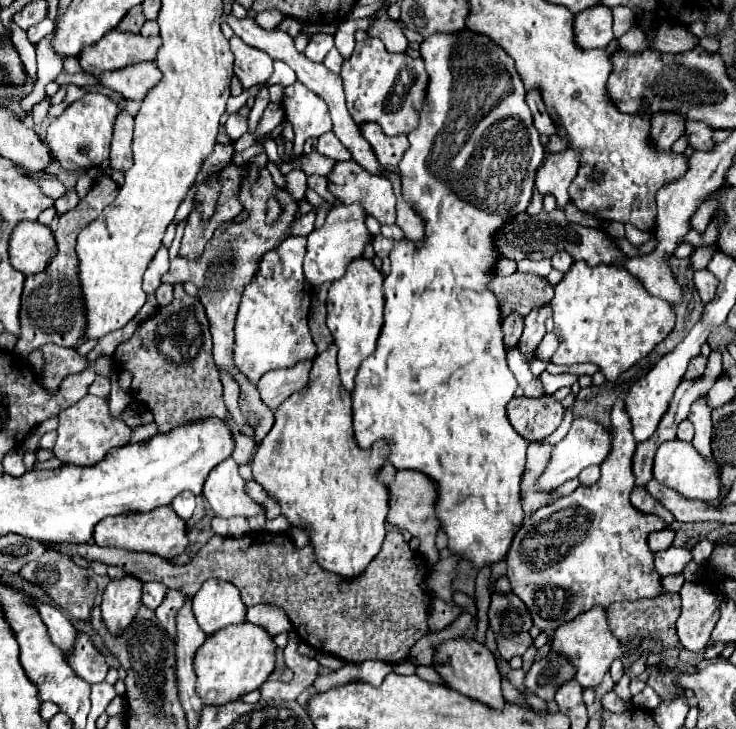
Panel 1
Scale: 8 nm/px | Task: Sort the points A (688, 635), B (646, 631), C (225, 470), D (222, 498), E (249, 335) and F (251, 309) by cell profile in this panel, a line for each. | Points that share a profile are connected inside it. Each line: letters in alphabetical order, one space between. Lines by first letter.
A
B
C D
E F

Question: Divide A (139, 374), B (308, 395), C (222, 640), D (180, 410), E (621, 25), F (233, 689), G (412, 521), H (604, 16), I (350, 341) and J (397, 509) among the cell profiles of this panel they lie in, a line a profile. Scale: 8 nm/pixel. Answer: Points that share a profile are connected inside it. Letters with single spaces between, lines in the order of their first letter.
A D
B
C F
E
G J
H
I

